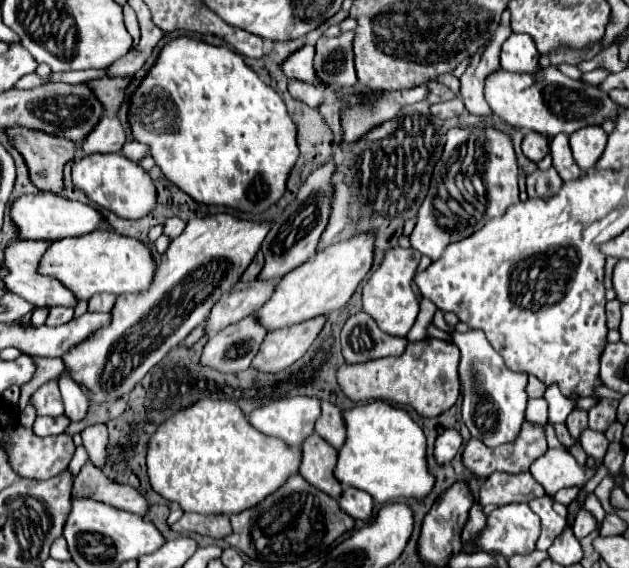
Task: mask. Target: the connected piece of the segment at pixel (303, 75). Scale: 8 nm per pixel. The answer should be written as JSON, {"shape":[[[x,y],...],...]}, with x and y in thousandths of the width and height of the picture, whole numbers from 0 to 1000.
{"shape":[[[483,81],[480,88],[474,88],[471,95],[464,95],[452,113],[448,113],[452,130],[461,141],[480,141],[518,158],[528,158],[525,151],[518,151],[499,127],[499,85],[496,81]]]}

